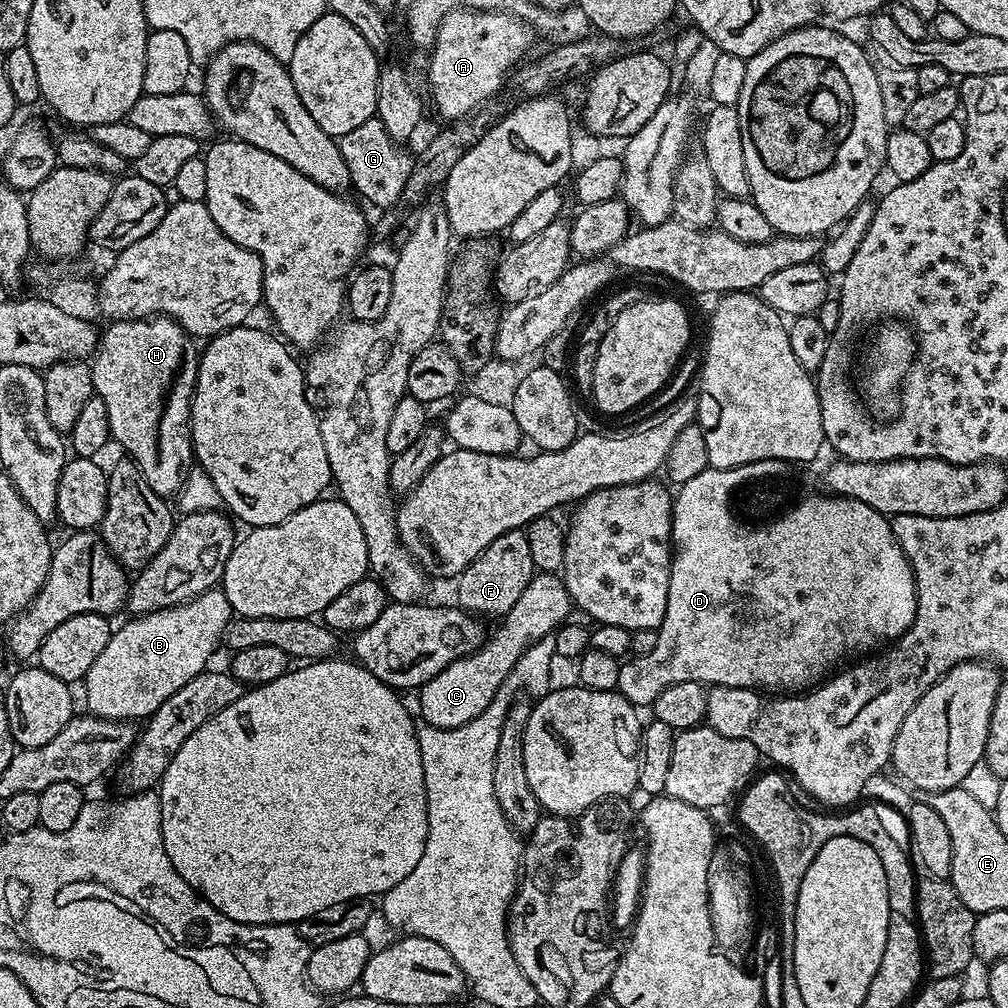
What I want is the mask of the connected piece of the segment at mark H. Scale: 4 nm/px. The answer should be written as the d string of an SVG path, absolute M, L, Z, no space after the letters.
M150 316L147 320L114 320L107 325L109 328L99 333L98 351L91 357L90 367L92 369L92 391L95 395L106 402L106 414L110 422L110 437L117 445L125 448L127 455L142 470L142 478L150 482L150 490L154 494L165 498L172 498L179 493L180 487L186 482L188 471L194 466L194 453L192 451L192 395L196 389L196 366L198 363L198 348L195 348L193 337L189 336L187 330L176 320L168 316Z

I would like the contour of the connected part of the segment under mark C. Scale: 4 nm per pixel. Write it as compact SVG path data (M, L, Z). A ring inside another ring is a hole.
M541 572L535 573L532 580L527 584L520 598L500 621L500 626L496 632L489 633L484 644L478 651L470 655L456 659L445 670L435 675L430 682L423 685L418 690L420 696L421 721L433 725L435 728L452 729L466 722L472 721L490 704L499 690L502 682L509 676L510 670L517 664L518 658L533 644L538 638L551 635L561 624L565 623L571 616L574 605L569 598L569 592L565 588L563 579L557 573Z

